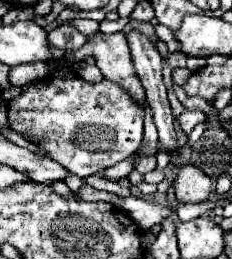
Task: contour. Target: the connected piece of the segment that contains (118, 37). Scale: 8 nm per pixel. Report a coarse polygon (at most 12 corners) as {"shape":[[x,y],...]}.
{"shape":[[123,33],[87,39],[75,61],[93,55],[105,79],[121,83],[141,107],[145,87]]}

